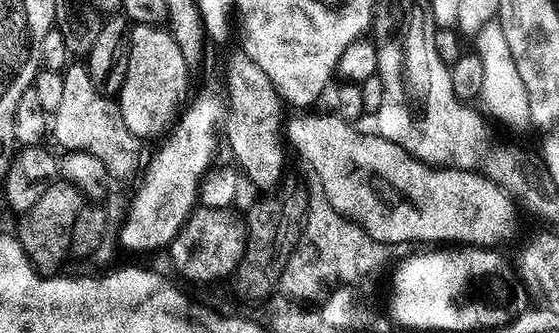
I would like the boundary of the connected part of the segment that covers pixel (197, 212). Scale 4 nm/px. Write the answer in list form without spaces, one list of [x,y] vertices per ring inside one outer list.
[[[196,206],[187,224],[171,243],[169,254],[179,266],[179,275],[191,283],[215,283],[218,279],[234,276],[239,262],[247,248],[247,225],[242,218],[234,215],[234,210],[222,207],[213,209]]]

